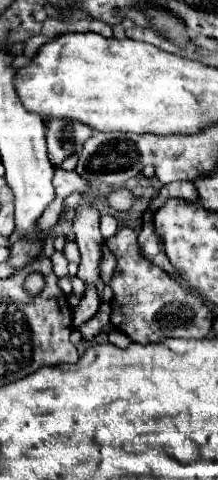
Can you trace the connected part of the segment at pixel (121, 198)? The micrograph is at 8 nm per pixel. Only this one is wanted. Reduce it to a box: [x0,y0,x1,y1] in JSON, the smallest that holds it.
[107,187,133,211]

